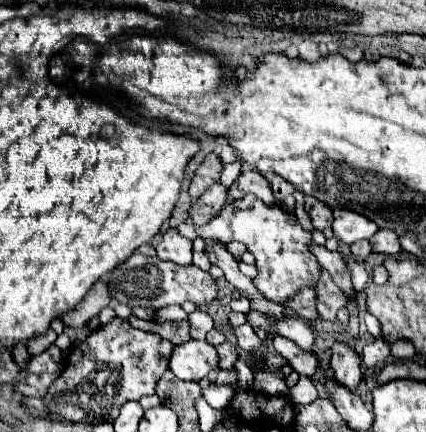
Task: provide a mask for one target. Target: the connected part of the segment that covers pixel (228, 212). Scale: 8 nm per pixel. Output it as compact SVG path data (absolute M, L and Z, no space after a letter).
M245 194L239 200L227 198L227 202L223 202L219 214L215 214L211 222L199 228L181 224L179 230L191 240L201 236L201 238L221 240L223 244L229 244L233 240L245 244L245 248L255 256L255 266L257 266L257 276L253 278L255 288L267 300L277 302L281 306L287 306L287 298L293 298L303 286L315 286L321 274L321 264L309 250L311 234L301 228L297 216L285 212L279 204L267 206L263 200L255 198L253 194Z

